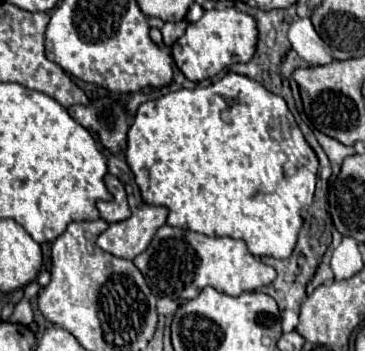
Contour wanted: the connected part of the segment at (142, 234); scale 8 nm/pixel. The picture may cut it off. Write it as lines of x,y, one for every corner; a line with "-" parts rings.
102,149
102,153
108,157
108,171
110,171
114,177
118,177
118,179
124,183
126,191
128,191
128,205
130,205
132,215
130,215
126,221
112,223
112,225
98,237
96,245
98,245
102,251
108,251
108,253
112,253
112,255
116,255
116,257
134,259
134,255
140,255
140,253
148,247
148,243
152,241
152,237
154,237
154,233
158,231
158,227
162,227
162,225
166,223
168,209
166,209
166,207
160,209
160,207
150,207
150,205
146,205
146,203
142,201
142,197
140,197
140,189
138,189
138,185
136,185
136,181
134,181
134,175
132,175
128,163
126,163
124,159
120,159
120,157
110,157
110,153
106,153
106,149

